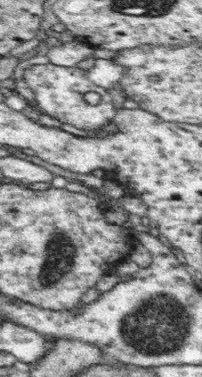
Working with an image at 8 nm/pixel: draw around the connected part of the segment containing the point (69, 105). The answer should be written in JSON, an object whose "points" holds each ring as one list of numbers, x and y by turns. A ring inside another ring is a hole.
{"points":[[35,64,30,66,24,80,34,91,35,101,45,115,49,115,63,124,72,124,81,130,92,130,99,134,111,134,118,110,115,109,113,98,107,89,98,88,85,71,77,67,56,66,55,64],[87,92,101,95,99,104,87,104,84,100]]}

